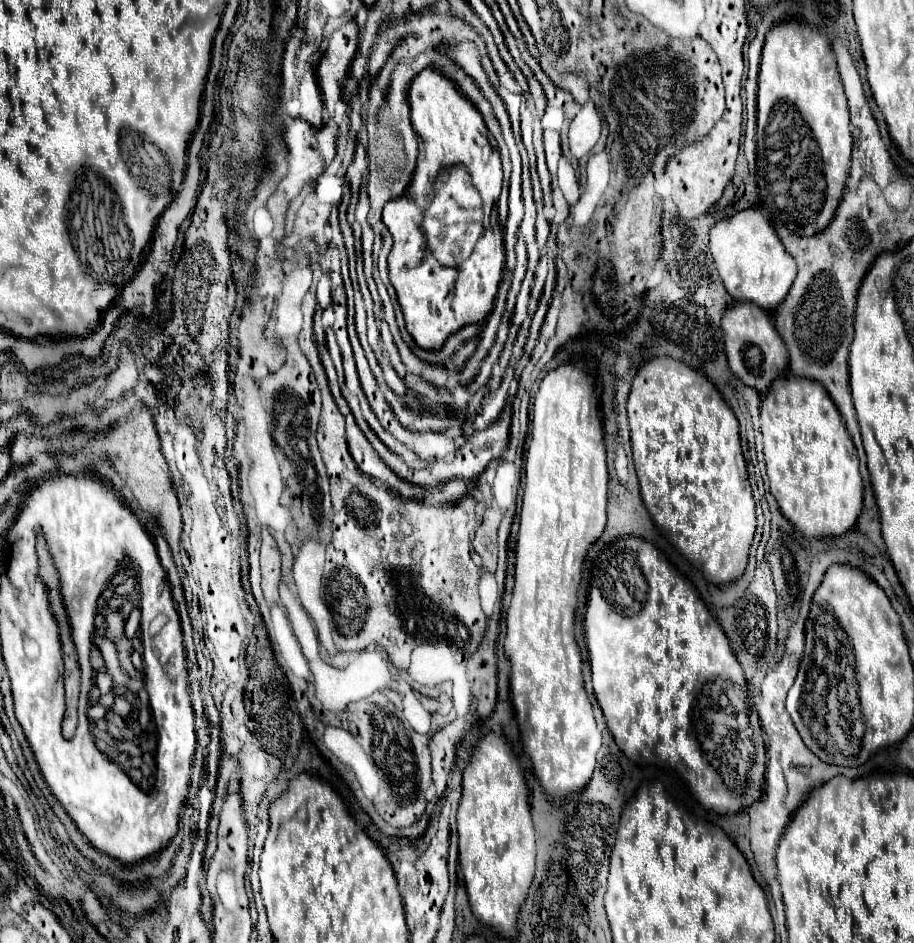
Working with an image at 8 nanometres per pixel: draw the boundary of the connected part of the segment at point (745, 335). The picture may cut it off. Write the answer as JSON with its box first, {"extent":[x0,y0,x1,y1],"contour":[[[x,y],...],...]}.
{"extent":[722,303,788,393],"contour":[[[734,303],[722,315],[722,333],[732,373],[740,377],[748,387],[754,387],[760,393],[768,391],[770,383],[780,377],[788,365],[788,351],[782,339],[778,339],[770,315],[754,303]]]}

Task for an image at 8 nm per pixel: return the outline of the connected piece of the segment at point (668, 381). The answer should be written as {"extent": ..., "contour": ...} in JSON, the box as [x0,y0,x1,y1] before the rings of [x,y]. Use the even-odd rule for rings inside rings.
{"extent":[628,357,756,585],"contour":[[[654,357],[638,369],[632,381],[628,423],[640,493],[658,527],[678,543],[678,551],[692,565],[700,565],[706,579],[714,585],[738,579],[746,569],[748,549],[756,531],[756,507],[740,449],[738,419],[730,405],[704,373],[672,357]]]}

